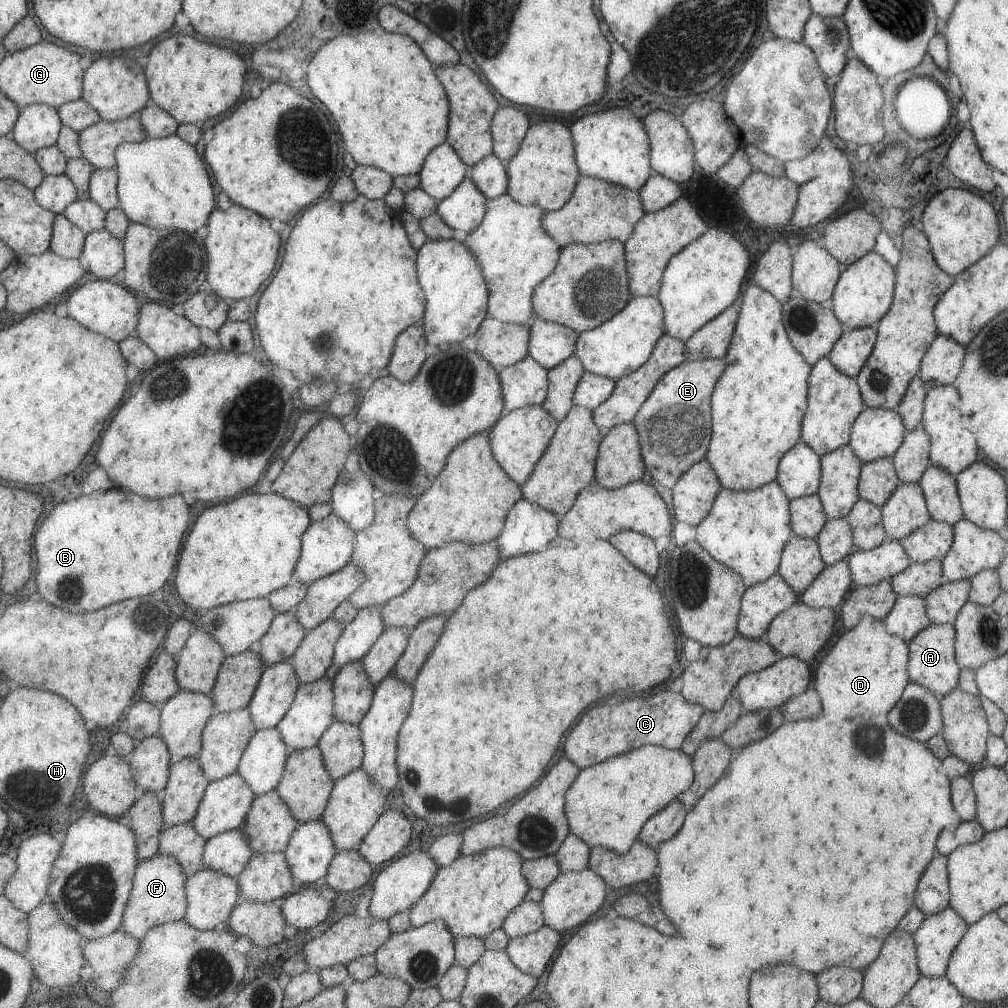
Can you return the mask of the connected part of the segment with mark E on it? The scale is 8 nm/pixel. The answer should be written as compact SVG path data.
M739 296L725 310L698 328L693 334L682 343L686 360L674 366L661 376L660 380L653 387L653 390L646 396L643 404L635 413L632 423L638 432L638 443L640 446L642 461L651 478L654 478L665 486L671 488L675 481L692 465L706 458L706 452L712 433L712 418L710 417L710 396L715 383L719 380L727 363L726 357L728 344L740 309Z

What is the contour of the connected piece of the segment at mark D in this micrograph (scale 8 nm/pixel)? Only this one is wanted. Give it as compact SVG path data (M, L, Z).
M869 615L860 617L855 628L841 634L815 670L814 688L817 688L816 693L823 700L821 720L851 720L851 716L859 716L859 712L875 712L875 716L885 716L895 706L895 700L899 700L909 682L906 673L908 654L908 643L900 636L889 634L883 621Z

